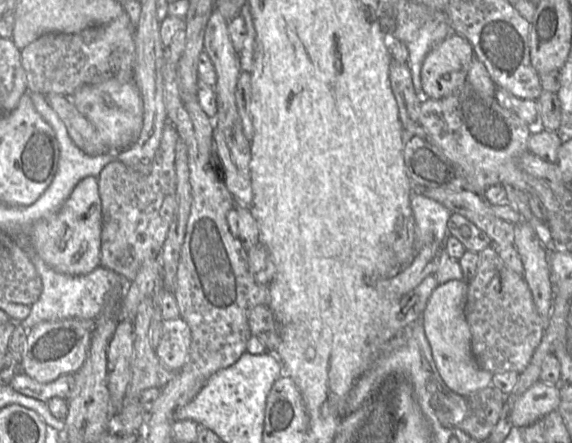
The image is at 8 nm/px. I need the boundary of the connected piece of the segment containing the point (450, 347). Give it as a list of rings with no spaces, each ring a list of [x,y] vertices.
[[[450,280],[438,285],[432,292],[421,318],[442,380],[449,389],[465,398],[490,386],[493,376],[478,364],[472,352],[471,331],[465,317],[468,288],[469,283],[464,280]]]

